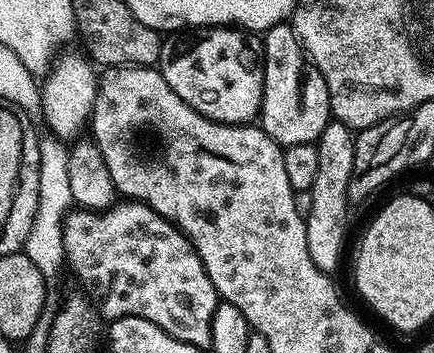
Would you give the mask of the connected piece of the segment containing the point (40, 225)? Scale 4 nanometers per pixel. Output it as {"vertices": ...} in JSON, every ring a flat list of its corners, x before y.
{"vertices":[[57,141,40,142,39,144,39,172,37,173,37,213,33,217,33,229,29,229,29,237,25,241,23,251,41,269,45,277,52,277,63,267,63,223,73,210,69,190,69,161,68,150]]}

